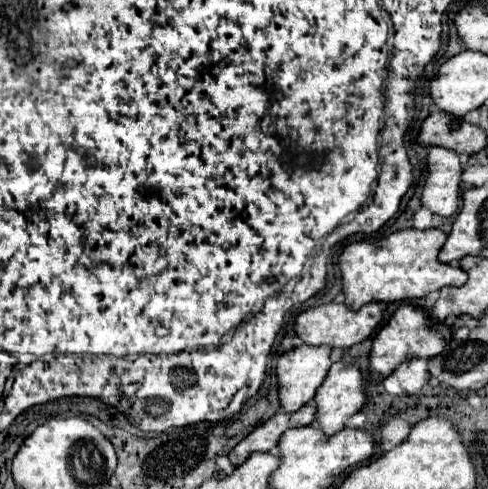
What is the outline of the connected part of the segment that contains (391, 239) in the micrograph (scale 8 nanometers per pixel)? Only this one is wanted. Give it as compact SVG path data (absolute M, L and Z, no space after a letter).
M429 228L429 230L399 230L381 240L365 240L349 244L339 256L341 280L345 306L359 310L369 302L401 302L415 300L429 292L441 290L443 286L463 286L467 274L459 266L441 264L437 254L445 244L447 234Z

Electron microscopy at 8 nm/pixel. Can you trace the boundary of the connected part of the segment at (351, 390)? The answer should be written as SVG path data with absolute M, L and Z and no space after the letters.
M335 362L315 394L317 418L313 426L319 426L323 434L331 436L345 428L345 420L359 412L365 404L363 376L351 362Z

